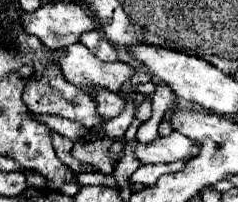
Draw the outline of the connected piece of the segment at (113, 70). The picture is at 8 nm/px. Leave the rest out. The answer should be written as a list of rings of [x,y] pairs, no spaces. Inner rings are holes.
[[[69,45],[57,59],[63,77],[77,87],[105,87],[109,91],[119,91],[125,81],[131,79],[133,71],[127,63],[113,61],[105,63],[91,55],[91,51],[81,45]]]

